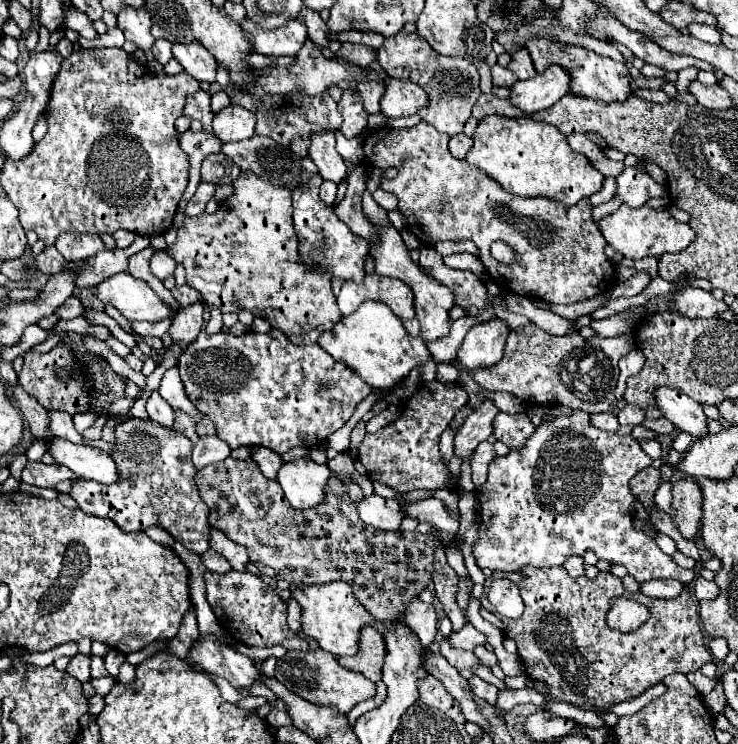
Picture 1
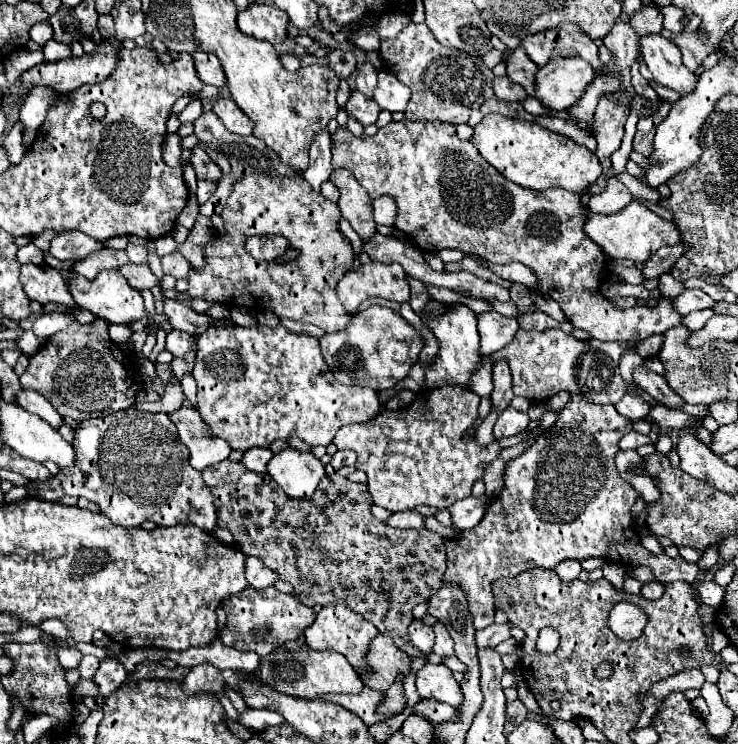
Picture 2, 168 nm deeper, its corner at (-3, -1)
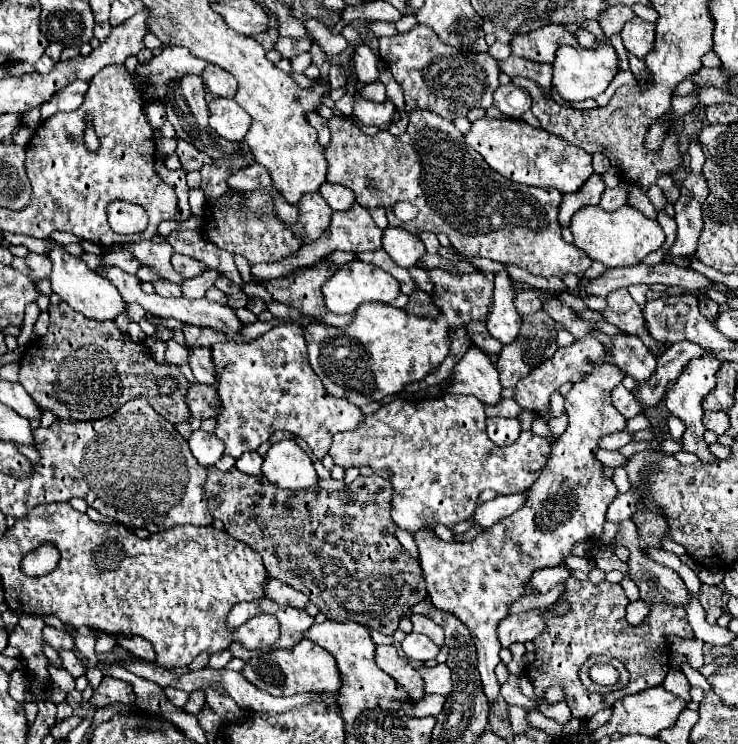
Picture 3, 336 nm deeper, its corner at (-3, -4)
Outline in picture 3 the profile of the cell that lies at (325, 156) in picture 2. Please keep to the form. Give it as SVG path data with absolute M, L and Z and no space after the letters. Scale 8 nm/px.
M309 111L307 113L307 123L311 125L311 127L315 127L317 129L317 133L319 133L319 143L325 147L325 145L329 145L329 139L331 139L331 135L329 135L329 127L327 127L327 121L319 115L319 113L315 113L315 111Z

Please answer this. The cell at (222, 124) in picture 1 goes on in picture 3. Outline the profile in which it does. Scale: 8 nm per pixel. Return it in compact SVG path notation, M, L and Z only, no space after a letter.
M213 99L207 103L209 125L227 141L243 141L251 117L233 99Z

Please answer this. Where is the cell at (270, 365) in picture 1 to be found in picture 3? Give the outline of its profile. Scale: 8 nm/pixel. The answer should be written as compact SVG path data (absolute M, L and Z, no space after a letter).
M295 323L279 325L271 329L269 333L261 335L253 343L235 343L235 341L223 341L211 347L213 351L213 363L219 377L219 399L223 403L221 415L217 417L217 431L215 435L225 443L225 453L231 457L241 457L245 451L255 451L261 443L265 443L273 431L285 429L299 437L303 437L317 459L323 459L331 447L331 439L337 431L357 429L363 421L361 409L351 405L349 401L331 397L325 389L321 379L315 375L315 371L309 367L307 361L307 347L303 337L303 327Z

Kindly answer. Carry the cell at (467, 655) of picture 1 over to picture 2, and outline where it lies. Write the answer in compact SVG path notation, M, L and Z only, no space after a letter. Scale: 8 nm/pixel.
M435 624L433 626L433 632L435 632L435 646L433 646L433 652L437 656L455 656L455 650L453 650L453 640L449 638L449 632L445 630L443 624Z

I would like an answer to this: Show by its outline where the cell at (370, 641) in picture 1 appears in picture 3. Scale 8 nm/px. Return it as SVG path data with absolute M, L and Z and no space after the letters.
M379 645L377 651L375 651L375 663L387 675L391 675L399 685L403 685L415 701L425 697L423 681L421 681L419 671L415 667L411 667L403 657L399 657L399 653L393 645Z

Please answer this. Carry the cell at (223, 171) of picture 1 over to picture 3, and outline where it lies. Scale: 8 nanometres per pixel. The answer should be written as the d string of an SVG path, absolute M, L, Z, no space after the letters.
M183 139L177 141L175 153L177 153L177 157L179 157L179 161L181 161L181 165L183 165L185 171L197 171L203 165L209 165L211 163L211 159L205 153L201 153L199 149L195 149L193 145L189 145Z

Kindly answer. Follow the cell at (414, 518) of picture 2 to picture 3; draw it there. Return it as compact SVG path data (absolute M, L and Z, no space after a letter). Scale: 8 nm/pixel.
M603 361L585 381L571 387L565 397L569 427L553 443L553 455L547 467L527 491L527 503L517 513L505 517L467 543L445 543L429 527L413 535L419 547L431 603L469 627L477 647L477 669L489 701L495 701L499 695L499 683L493 671L501 661L497 625L509 615L509 605L523 595L523 585L527 585L531 573L561 565L577 541L599 543L605 513L617 495L617 487L603 477L603 465L593 453L599 449L597 441L601 435L625 429L625 417L611 405L611 391L623 377L625 375L615 365Z

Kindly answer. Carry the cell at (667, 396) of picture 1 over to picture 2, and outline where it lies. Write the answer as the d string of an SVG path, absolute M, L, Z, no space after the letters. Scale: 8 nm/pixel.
M637 366L633 370L633 380L637 382L637 386L641 386L657 404L661 406L667 406L671 410L681 410L683 404L687 404L685 400L681 400L681 396L677 392L673 392L665 378L651 372L651 370L645 370L643 366Z

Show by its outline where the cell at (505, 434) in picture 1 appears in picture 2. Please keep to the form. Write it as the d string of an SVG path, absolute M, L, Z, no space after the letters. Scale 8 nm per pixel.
M505 408L497 422L495 422L495 428L493 428L493 436L499 440L499 438L505 438L505 436L515 436L515 434L521 434L527 430L529 426L529 416L525 412L517 412L515 408Z

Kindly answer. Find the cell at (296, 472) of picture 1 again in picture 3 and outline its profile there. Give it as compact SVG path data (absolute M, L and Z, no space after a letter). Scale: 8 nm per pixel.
M283 439L271 445L263 459L261 473L277 487L307 489L317 485L319 477L311 459L293 439Z

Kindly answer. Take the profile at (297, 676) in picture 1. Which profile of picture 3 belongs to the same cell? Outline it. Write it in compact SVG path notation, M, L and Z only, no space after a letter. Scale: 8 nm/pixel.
M303 639L293 649L273 649L249 659L241 669L241 675L247 677L249 683L257 685L257 689L265 689L269 695L277 695L277 697L289 697L305 691L337 693L337 689L341 687L339 669L333 657L329 657L325 649L313 645L313 641L309 639Z

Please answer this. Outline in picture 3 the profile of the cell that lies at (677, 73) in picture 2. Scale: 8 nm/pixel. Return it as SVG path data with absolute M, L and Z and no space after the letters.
M633 17L633 21L627 21L621 29L621 39L627 51L643 59L651 49L655 41L655 23L649 23L645 19Z

